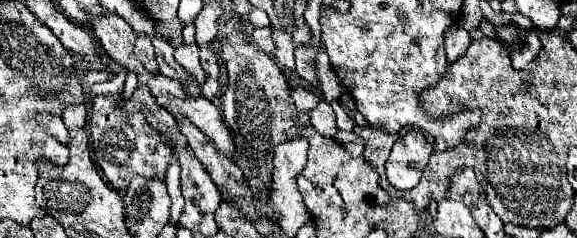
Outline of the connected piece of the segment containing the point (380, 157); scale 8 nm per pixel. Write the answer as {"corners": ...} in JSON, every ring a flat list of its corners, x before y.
{"corners":[[355,127,355,133,365,141,363,157,379,171,379,185,387,191,387,175,385,175,385,161,387,155,397,141,397,135,387,135,385,131,373,127]]}

